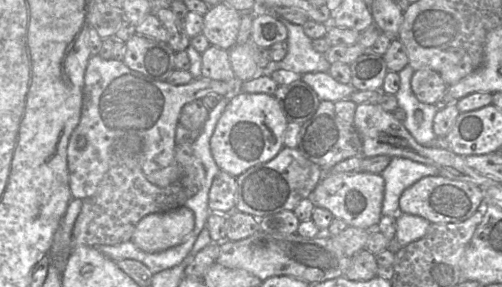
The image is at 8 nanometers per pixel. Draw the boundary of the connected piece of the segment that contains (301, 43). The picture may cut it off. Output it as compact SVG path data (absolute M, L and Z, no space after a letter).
M282 17L279 18L288 31L286 40L288 51L283 60L278 62L271 60L265 68L261 69L261 74L271 76L273 72L280 69L298 74L328 72L331 64L323 53L313 49L312 39L304 33L303 27Z

